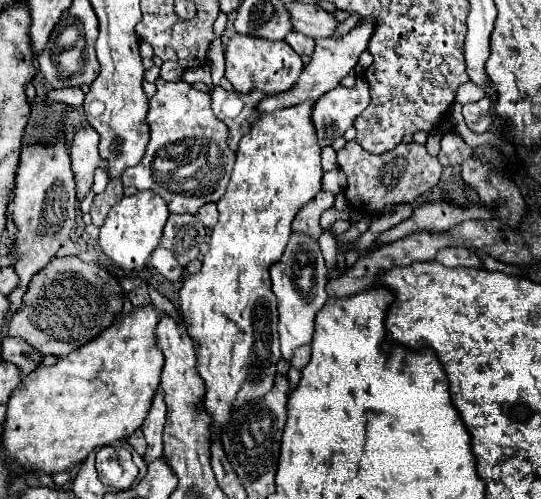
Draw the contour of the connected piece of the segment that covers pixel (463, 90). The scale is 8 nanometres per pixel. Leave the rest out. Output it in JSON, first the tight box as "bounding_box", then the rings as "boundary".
{"bounding_box":[455,82,486,105],"boundary":[[[466,82],[466,84],[462,84],[460,88],[458,88],[458,94],[455,96],[455,102],[464,105],[467,103],[474,103],[476,100],[480,100],[480,98],[484,98],[486,94],[474,84],[474,82]]]}

